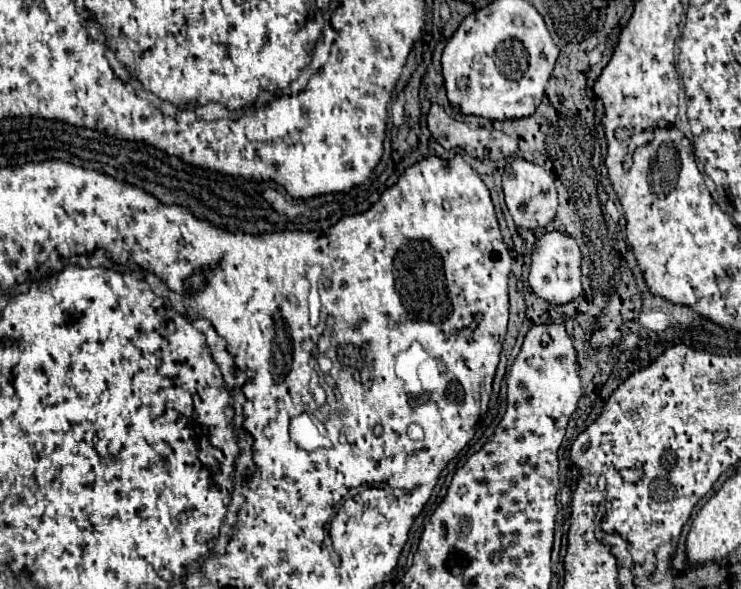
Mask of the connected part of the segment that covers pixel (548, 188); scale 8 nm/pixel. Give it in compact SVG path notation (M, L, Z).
M514 158L502 174L502 190L506 196L506 206L516 222L516 226L534 230L534 228L544 228L546 224L552 222L556 208L558 208L556 186L554 186L554 180L550 178L550 174L542 166L528 162L524 158Z

